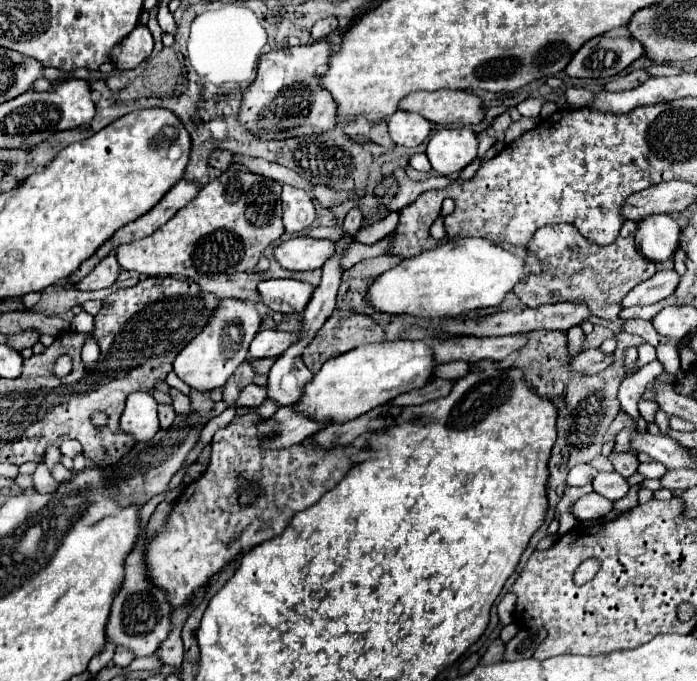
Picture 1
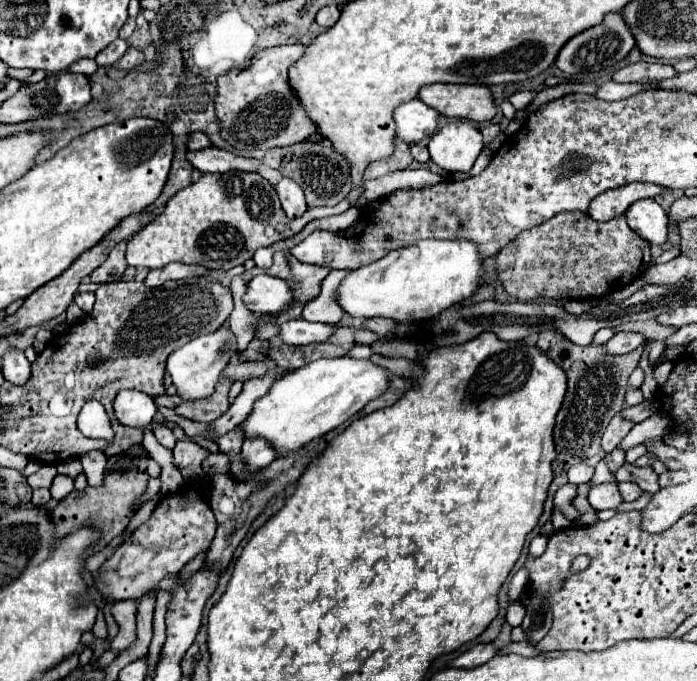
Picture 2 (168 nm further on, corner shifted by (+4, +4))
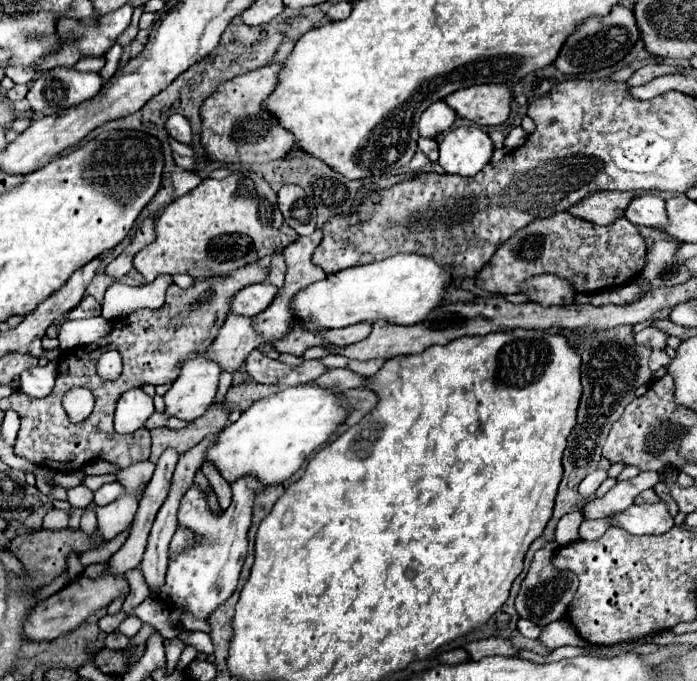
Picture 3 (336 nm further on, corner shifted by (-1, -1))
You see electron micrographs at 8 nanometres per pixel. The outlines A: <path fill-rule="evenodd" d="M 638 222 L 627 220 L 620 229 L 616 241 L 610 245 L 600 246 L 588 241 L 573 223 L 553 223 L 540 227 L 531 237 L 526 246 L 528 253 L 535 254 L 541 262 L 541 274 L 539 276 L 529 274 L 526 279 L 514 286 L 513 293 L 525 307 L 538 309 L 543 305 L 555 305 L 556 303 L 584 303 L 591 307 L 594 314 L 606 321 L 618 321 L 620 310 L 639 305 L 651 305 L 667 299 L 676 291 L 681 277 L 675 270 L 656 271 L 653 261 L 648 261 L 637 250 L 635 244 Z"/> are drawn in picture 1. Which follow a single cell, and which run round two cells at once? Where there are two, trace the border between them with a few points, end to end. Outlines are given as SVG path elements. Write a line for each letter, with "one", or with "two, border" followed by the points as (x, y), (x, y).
A: two, border (657, 272), (636, 284), (619, 301), (618, 306), (621, 309)

